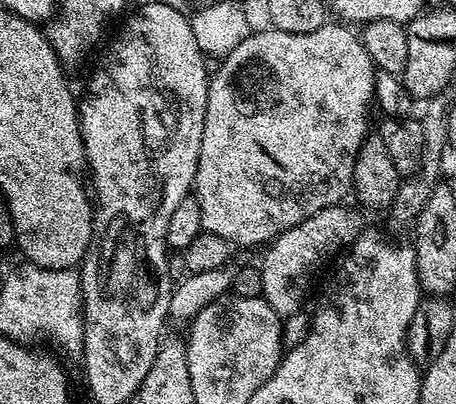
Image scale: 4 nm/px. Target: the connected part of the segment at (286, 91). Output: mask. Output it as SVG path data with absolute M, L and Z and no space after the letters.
M326 22L319 30L310 32L284 32L272 26L266 29L266 32L254 31L246 36L243 42L239 42L239 46L235 46L235 50L228 52L218 63L221 65L218 66L217 72L215 68L210 75L205 121L200 129L203 142L199 144L199 162L195 165L195 172L197 172L195 197L202 210L202 226L204 231L219 234L219 238L229 241L233 246L237 244L268 245L287 229L304 224L307 218L319 214L324 208L341 204L344 196L348 197L353 191L355 160L371 132L369 103L371 106L375 100L374 88L377 78L373 59L362 46L360 35L352 27L341 22Z

